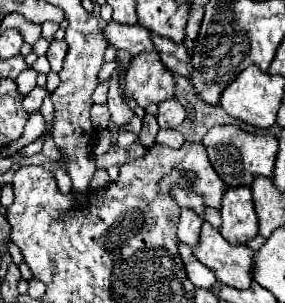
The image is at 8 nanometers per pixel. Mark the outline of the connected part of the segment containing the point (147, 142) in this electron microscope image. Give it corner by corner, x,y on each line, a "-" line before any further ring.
146,114
142,118
142,130
140,130
140,144
144,144
144,148
150,148
154,142
156,142
156,132
158,132
158,124
156,124
156,118

